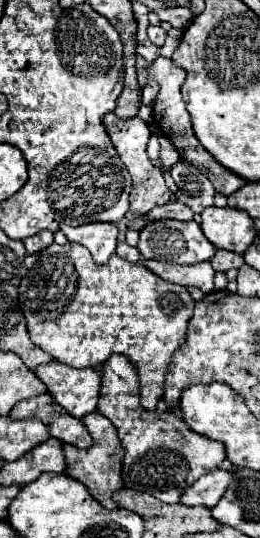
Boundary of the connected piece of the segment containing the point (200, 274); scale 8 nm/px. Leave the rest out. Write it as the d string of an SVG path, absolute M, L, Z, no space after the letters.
M145 260L143 262L155 276L179 284L179 286L197 286L201 292L209 294L213 290L213 276L215 270L209 262L197 264L197 266L175 266L169 262L157 262L157 260Z

